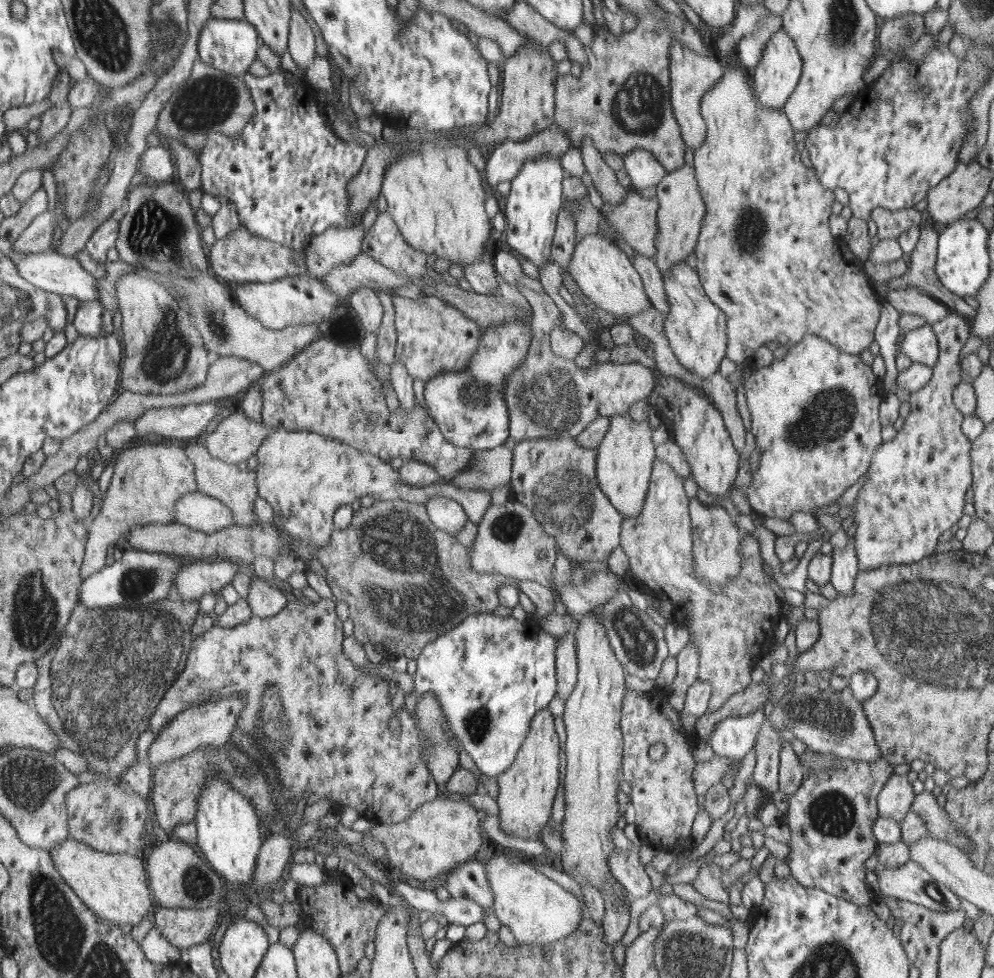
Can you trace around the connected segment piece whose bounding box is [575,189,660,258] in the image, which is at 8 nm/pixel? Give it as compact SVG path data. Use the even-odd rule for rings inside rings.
M629 189L626 197L618 205L610 205L604 202L602 209L598 210L589 199L588 195L578 198L582 209L576 209L576 238L575 242L580 242L588 234L602 234L608 240L616 242L618 236L633 248L640 255L654 258L657 254L656 236L656 210L660 206L657 197L646 199L640 195L639 191Z

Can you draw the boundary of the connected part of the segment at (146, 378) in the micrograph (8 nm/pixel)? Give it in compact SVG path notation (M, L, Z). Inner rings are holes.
M137 271L126 273L116 281L116 294L122 314L125 355L122 363L122 389L142 394L176 395L202 386L208 370L208 352L202 344L201 333L177 299L163 285L155 285L149 278L139 276Z

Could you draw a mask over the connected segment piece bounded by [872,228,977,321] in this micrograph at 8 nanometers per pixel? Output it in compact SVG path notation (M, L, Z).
M924 228L922 230L922 236L919 236L919 240L917 245L915 246L915 250L911 253L910 256L907 257L908 265L907 271L904 275L900 277L894 277L889 281L885 281L883 283L872 283L873 290L877 293L878 297L882 299L886 299L886 295L888 294L888 289L905 289L907 286L916 287L918 289L923 288L928 293L932 294L935 298L938 298L946 305L953 313L962 316L963 318L971 321L977 315L977 311L967 304L963 297L950 292L944 285L940 282L938 275L935 271L935 266L937 262L937 246L936 242L938 242L938 234L934 230L930 230L930 228Z

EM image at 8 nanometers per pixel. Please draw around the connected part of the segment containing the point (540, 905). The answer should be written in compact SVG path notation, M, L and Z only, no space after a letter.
M506 855L492 856L484 864L494 896L494 913L520 945L544 945L561 941L576 931L586 916L580 899L536 870L534 862L516 862Z

